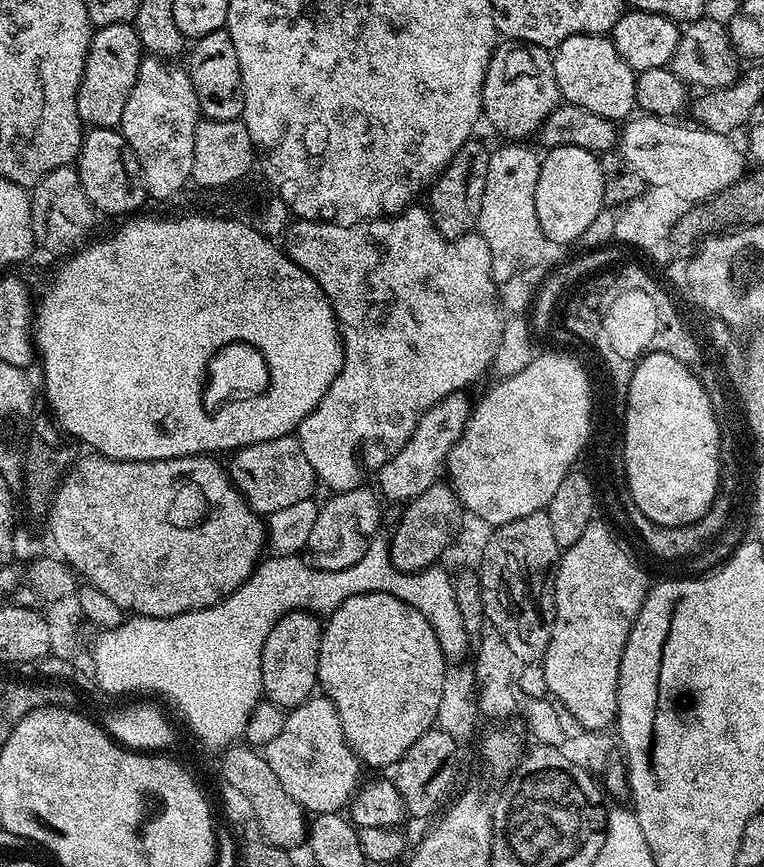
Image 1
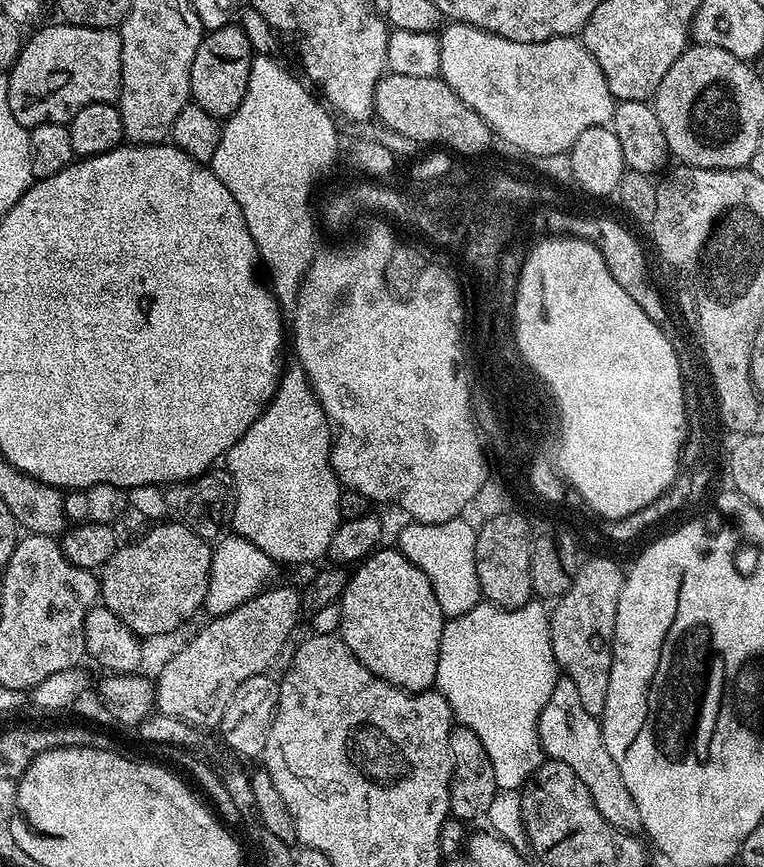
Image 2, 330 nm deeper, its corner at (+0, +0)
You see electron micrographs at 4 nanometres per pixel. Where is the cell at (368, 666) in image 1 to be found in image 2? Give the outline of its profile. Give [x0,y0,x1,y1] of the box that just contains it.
[338,547,446,692]

